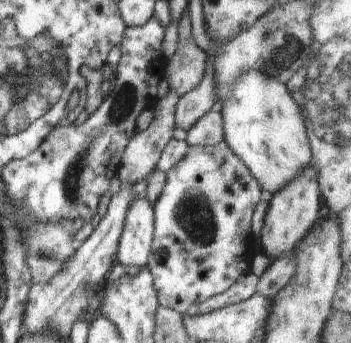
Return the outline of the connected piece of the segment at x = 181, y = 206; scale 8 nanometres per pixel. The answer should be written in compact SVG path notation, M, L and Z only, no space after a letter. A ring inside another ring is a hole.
M222 140L213 146L189 146L184 159L166 173L166 185L154 203L154 235L147 268L153 277L160 306L179 314L188 307L224 293L240 275L250 271L252 215L260 203L260 184L241 159Z

